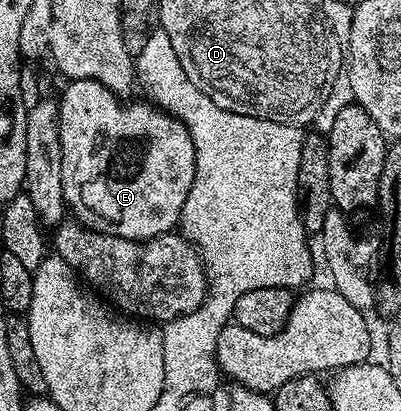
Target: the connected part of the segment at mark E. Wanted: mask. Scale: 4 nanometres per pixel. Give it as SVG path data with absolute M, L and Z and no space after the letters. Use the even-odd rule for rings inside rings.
M93 79L68 80L66 84L57 100L61 183L70 216L93 233L108 233L126 241L148 241L172 232L180 224L195 174L195 148L185 123L146 100L124 103Z

